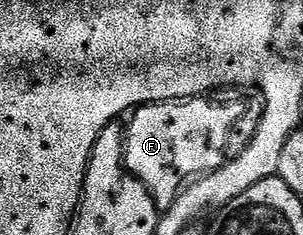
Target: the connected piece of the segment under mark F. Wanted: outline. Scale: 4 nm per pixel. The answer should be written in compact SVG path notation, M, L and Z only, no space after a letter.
M216 98L141 104L131 113L132 121L126 124L124 167L144 184L160 214L177 203L185 187L184 180L191 176L216 174L225 167L224 155L228 152L228 139L240 116L240 108L236 104L219 104L212 99Z

